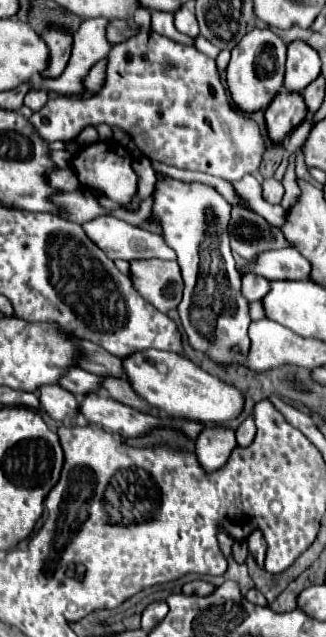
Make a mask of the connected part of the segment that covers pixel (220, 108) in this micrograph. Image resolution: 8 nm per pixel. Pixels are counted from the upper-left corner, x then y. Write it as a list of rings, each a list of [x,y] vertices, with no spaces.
[[[141,31],[133,39],[109,51],[107,81],[99,93],[87,99],[71,99],[71,97],[49,99],[43,109],[31,115],[29,121],[33,123],[37,133],[45,137],[47,143],[75,141],[85,127],[95,127],[101,123],[109,127],[121,127],[127,133],[131,133],[137,147],[149,159],[179,169],[209,173],[227,181],[239,181],[243,175],[257,171],[261,163],[261,155],[265,151],[263,137],[255,121],[243,113],[237,113],[237,109],[233,109],[223,85],[219,83],[219,71],[215,61],[199,53],[195,47],[175,43],[163,35],[157,35],[155,31]]]

